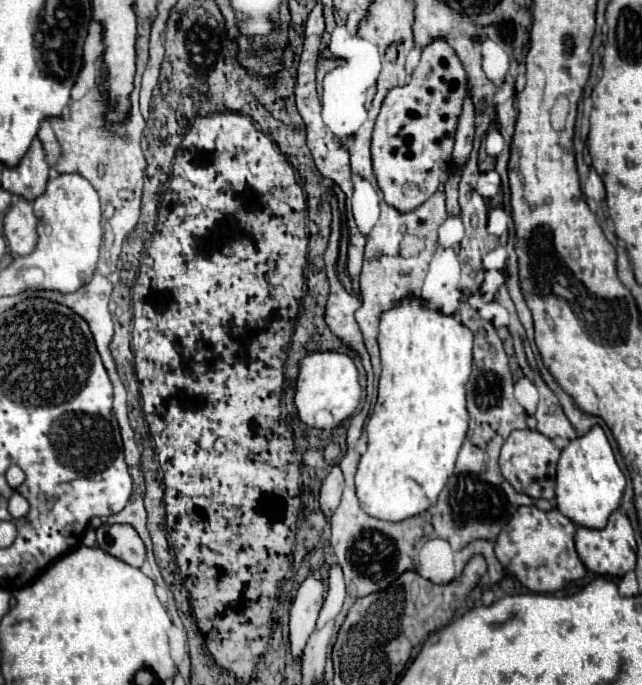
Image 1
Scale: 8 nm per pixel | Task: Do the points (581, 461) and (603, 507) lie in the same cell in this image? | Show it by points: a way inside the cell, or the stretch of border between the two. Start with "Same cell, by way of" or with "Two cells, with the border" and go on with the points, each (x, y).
Same cell, by way of (579, 473), (605, 505)

